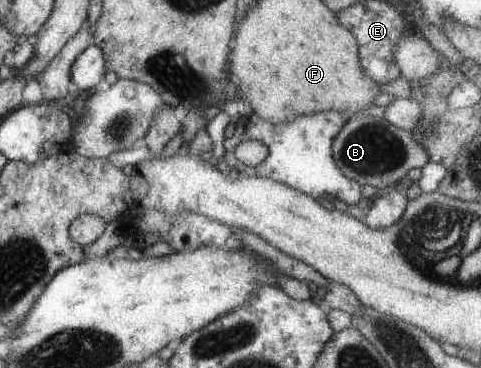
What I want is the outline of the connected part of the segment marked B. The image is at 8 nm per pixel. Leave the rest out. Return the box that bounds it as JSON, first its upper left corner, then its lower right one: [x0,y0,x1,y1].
[332,114,430,189]

